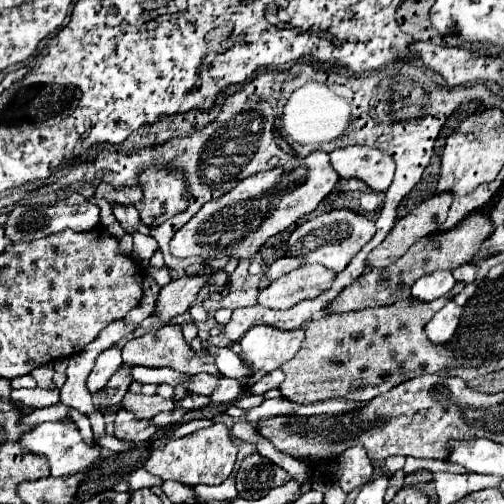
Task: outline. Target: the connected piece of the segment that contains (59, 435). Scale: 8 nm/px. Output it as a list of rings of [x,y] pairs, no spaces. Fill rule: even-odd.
[[[43,422],[35,430],[27,432],[19,440],[21,448],[33,454],[43,454],[49,460],[53,476],[69,476],[83,470],[89,470],[93,464],[101,462],[101,446],[87,444],[75,424],[61,424],[61,422]]]

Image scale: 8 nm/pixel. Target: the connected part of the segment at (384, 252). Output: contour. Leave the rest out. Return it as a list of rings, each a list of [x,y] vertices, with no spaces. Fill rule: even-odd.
[[[443,192],[425,200],[415,210],[411,210],[405,218],[401,218],[395,224],[395,228],[387,234],[387,238],[369,254],[367,258],[369,266],[387,268],[395,260],[399,260],[409,250],[409,246],[413,246],[417,240],[437,232],[439,226],[447,220],[451,202],[453,202],[453,194]]]

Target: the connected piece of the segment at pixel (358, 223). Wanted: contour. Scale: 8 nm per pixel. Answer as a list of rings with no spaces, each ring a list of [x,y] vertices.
[[[333,210],[327,214],[321,214],[313,220],[303,222],[297,226],[297,230],[291,234],[287,242],[287,254],[291,254],[291,248],[317,248],[317,250],[303,250],[303,254],[297,252],[297,258],[303,258],[305,262],[321,262],[333,272],[343,272],[351,258],[375,236],[375,222],[367,220],[365,216],[353,214],[351,210]]]

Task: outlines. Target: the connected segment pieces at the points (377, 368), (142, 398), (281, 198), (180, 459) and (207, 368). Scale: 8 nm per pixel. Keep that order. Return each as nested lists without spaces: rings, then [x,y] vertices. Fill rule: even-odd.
[[[457,282],[451,294],[435,302],[419,302],[409,298],[391,306],[363,308],[345,314],[325,314],[323,318],[311,320],[307,324],[301,350],[293,360],[281,366],[285,372],[285,382],[279,388],[281,394],[299,404],[329,398],[369,402],[415,376],[457,366],[481,366],[489,362],[483,358],[457,358],[445,344],[433,344],[425,334],[425,324],[445,306],[447,300],[459,294],[463,286],[465,284]]]
[[[131,392],[125,394],[121,404],[125,410],[133,412],[143,420],[151,420],[155,414],[175,408],[173,402],[165,402],[161,396],[145,396],[145,394],[131,394]]]
[[[315,150],[301,160],[291,160],[271,172],[261,172],[241,180],[225,196],[213,198],[175,234],[171,254],[177,258],[249,258],[267,238],[287,230],[299,218],[311,214],[317,204],[335,188],[339,176],[331,166],[329,154]]]
[[[213,424],[209,428],[197,430],[183,438],[167,442],[165,448],[153,450],[151,458],[145,462],[145,470],[161,476],[161,480],[179,480],[183,484],[221,484],[229,478],[237,458],[237,446],[229,438],[225,424]]]
[[[171,324],[171,326],[163,326],[155,332],[149,332],[141,338],[135,338],[135,340],[129,340],[125,346],[123,346],[123,362],[129,364],[129,366],[149,366],[149,368],[161,368],[161,366],[167,366],[167,368],[173,368],[181,374],[187,374],[187,376],[193,376],[193,374],[201,374],[201,372],[207,372],[207,374],[213,374],[213,376],[219,376],[219,370],[215,366],[215,356],[209,354],[205,348],[197,354],[191,350],[191,346],[185,342],[183,334],[181,334],[181,328]]]

